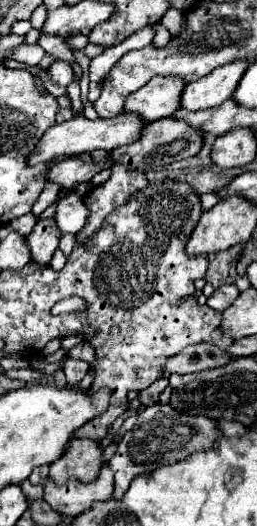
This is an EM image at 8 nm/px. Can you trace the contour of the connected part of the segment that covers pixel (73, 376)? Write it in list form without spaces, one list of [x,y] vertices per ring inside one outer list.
[[[66,359],[64,363],[64,373],[66,373],[66,381],[70,385],[76,385],[82,381],[82,377],[88,373],[90,363],[86,361],[78,361],[78,359]]]

